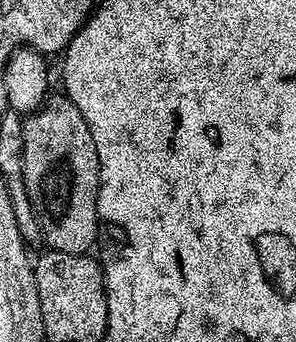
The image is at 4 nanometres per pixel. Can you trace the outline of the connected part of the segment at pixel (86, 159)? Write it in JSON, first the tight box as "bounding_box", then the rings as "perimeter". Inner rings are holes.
{"bounding_box":[22,95,100,254],"perimeter":[[[67,95],[49,96],[43,106],[23,118],[24,142],[22,159],[24,160],[24,182],[30,195],[30,203],[38,206],[38,216],[42,237],[48,249],[57,249],[63,253],[87,254],[88,249],[97,244],[100,235],[100,216],[98,215],[98,191],[100,190],[100,160],[94,147],[94,135],[82,119],[82,111],[74,107]]]}

